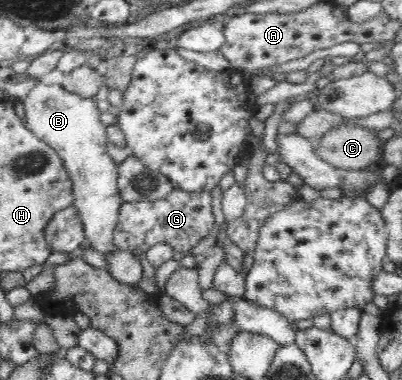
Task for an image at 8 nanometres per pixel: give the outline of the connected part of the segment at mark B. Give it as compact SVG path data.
M40 82L23 99L26 126L41 141L53 148L63 160L73 183L74 207L78 210L86 243L101 255L120 249L113 245L113 231L122 205L118 189L118 166L106 153L106 127L99 120L93 98L69 93L62 84Z

